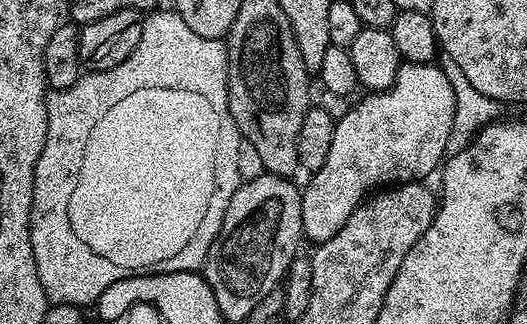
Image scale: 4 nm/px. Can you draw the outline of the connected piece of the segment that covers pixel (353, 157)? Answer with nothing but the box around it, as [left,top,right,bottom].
[301,63,456,246]

